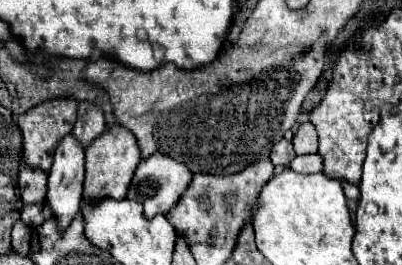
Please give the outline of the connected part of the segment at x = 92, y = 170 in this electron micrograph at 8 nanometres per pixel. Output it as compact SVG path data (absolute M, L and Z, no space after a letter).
M119 127L117 135L105 131L103 137L97 137L85 149L85 185L83 185L83 201L97 203L101 199L125 199L127 187L131 183L133 171L139 165L139 145L137 139L123 127Z

